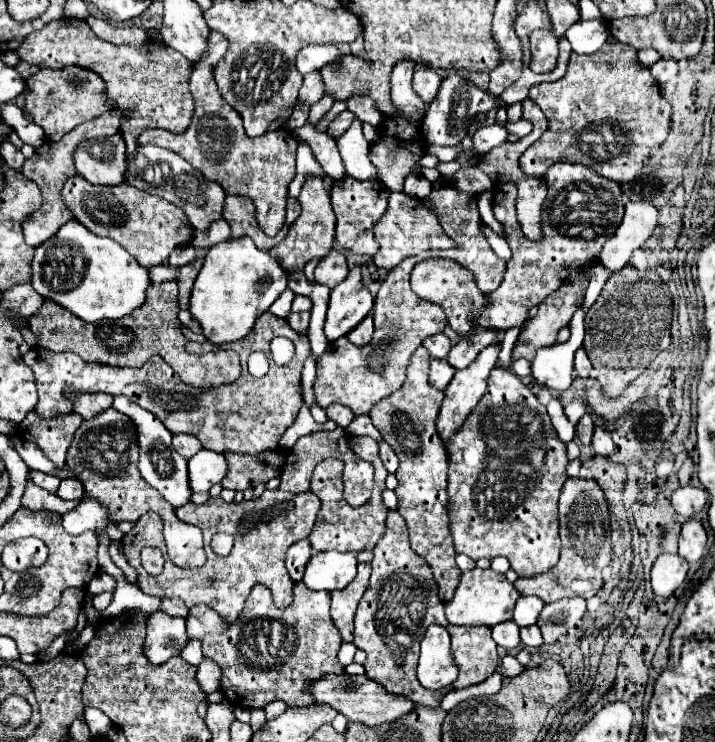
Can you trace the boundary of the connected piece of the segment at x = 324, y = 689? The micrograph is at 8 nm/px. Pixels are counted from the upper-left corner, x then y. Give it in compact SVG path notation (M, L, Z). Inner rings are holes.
M348 674L324 676L324 680L312 682L310 690L316 696L318 704L328 704L334 710L338 710L340 714L344 714L348 720L362 722L368 726L396 720L414 708L414 704L410 700L404 700L402 696L392 696L392 694L384 692L384 688L380 688L380 684L376 684L368 676L348 676Z

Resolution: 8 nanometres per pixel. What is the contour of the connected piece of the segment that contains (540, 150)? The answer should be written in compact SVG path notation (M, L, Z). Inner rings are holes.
M612 40L608 50L590 56L572 54L562 80L532 86L530 98L542 108L550 126L520 158L528 176L544 176L556 162L592 166L600 176L614 182L630 182L640 174L650 150L666 140L672 112L650 70L642 70L636 54L634 48Z

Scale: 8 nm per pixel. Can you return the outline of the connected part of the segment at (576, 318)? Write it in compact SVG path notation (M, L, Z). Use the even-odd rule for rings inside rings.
M584 298L578 300L578 309L574 313L569 327L570 340L564 344L554 344L548 348L540 348L532 362L532 376L538 384L564 392L570 388L574 380L574 354L582 346L585 336L584 319L585 314L582 310Z

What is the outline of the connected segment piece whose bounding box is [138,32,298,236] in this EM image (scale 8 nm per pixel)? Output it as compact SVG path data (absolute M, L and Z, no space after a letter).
M210 32L208 50L204 58L194 64L194 72L190 78L190 92L194 98L194 116L192 124L182 134L172 134L164 130L144 130L138 136L138 144L156 144L166 150L180 154L186 162L190 162L196 170L204 174L206 180L212 180L224 188L226 194L248 196L256 206L258 226L266 236L276 236L284 226L286 214L286 198L288 184L296 176L296 140L286 130L266 132L260 138L244 136L244 126L240 114L222 100L212 70L228 50L228 40L220 36L220 32Z

